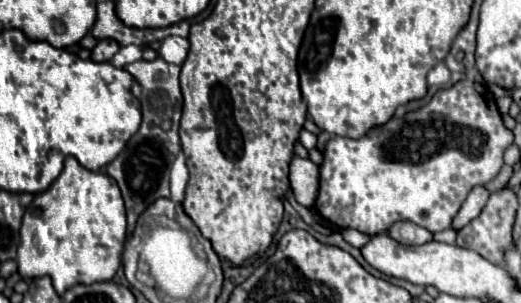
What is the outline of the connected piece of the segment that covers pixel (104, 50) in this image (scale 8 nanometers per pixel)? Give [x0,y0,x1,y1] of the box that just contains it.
[93,39,119,61]

